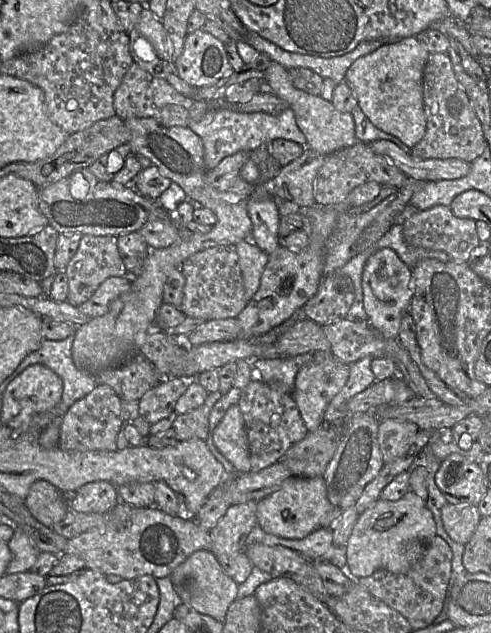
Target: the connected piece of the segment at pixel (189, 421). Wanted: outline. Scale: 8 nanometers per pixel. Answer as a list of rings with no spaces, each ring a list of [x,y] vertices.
[[[219,391],[208,393],[203,405],[188,413],[178,415],[172,424],[179,441],[201,439],[206,441],[209,431],[209,415],[221,399]]]

